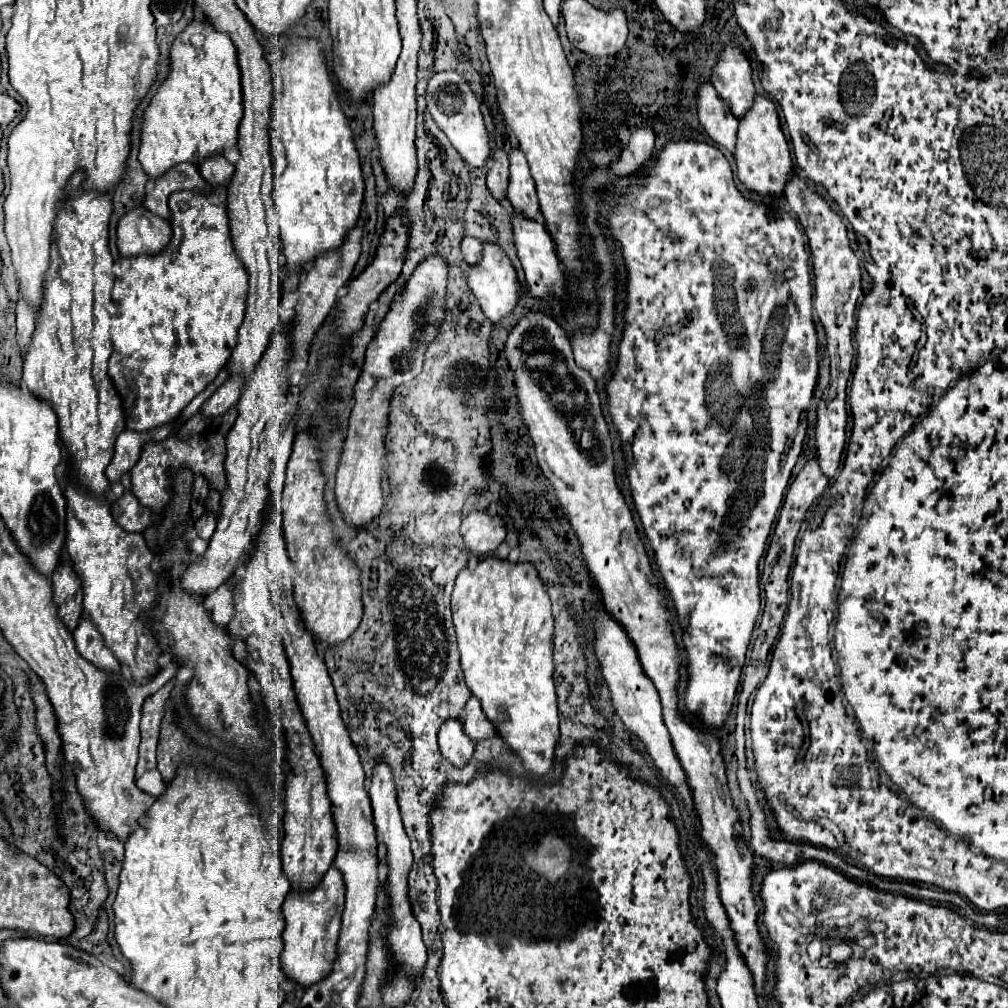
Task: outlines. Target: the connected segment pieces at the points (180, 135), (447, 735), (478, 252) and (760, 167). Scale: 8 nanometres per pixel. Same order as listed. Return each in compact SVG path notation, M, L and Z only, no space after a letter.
M205 17L193 19L171 43L169 75L161 81L149 107L141 119L141 149L139 163L151 179L157 179L177 163L201 163L213 153L223 153L237 143L237 127L243 117L241 105L241 75L237 49L227 33L217 31Z
M447 719L439 731L439 749L453 765L463 767L471 759L475 743L465 735L459 719Z
M465 237L463 243L461 243L461 249L463 249L463 257L469 265L477 263L481 257L483 257L483 247L481 247L481 241L475 239L475 237Z
M757 97L755 105L739 121L735 163L737 163L737 177L749 191L755 191L759 195L783 197L785 185L793 175L793 161L791 161L791 151L789 151L787 139L779 125L777 109L771 99Z

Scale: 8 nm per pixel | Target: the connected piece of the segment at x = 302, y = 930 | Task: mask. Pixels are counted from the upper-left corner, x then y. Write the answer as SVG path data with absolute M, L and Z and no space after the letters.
M331 867L321 883L307 893L289 893L283 903L283 915L287 927L283 933L285 949L281 953L281 965L287 979L299 983L301 987L311 987L323 981L335 963L337 955L337 939L341 931L341 913L345 903L345 885L341 873Z

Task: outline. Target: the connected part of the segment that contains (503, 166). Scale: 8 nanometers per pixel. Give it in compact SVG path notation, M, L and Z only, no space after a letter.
M495 149L487 171L487 189L497 201L505 201L507 183L509 183L509 155L503 149Z

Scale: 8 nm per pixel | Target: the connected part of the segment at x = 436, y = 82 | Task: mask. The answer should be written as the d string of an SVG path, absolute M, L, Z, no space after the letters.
M443 71L435 73L427 85L427 107L439 125L439 129L445 131L449 137L451 145L459 151L459 155L471 165L471 167L485 167L487 161L491 159L491 145L489 145L489 135L483 123L483 115L479 111L479 101L473 95L471 87L463 79L461 73L455 71Z

